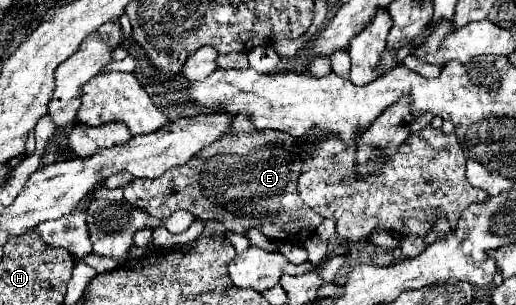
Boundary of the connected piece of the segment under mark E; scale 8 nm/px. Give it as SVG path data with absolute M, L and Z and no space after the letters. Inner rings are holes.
M247 117L233 119L225 137L207 145L185 165L177 165L157 179L131 179L123 187L125 201L147 209L161 221L183 209L203 221L221 221L231 233L247 233L253 227L241 229L243 217L245 221L255 219L259 223L257 229L273 241L305 241L323 219L299 201L297 195L297 179L303 167L299 139L285 133L251 129Z

